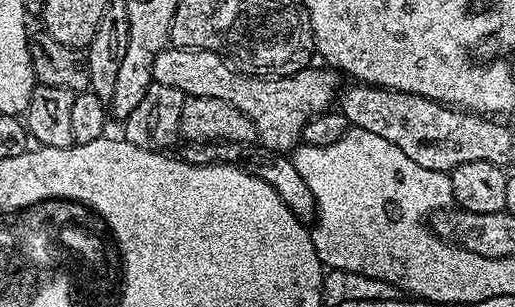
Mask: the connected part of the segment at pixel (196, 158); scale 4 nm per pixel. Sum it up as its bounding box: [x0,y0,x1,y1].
[177,141,317,223]

